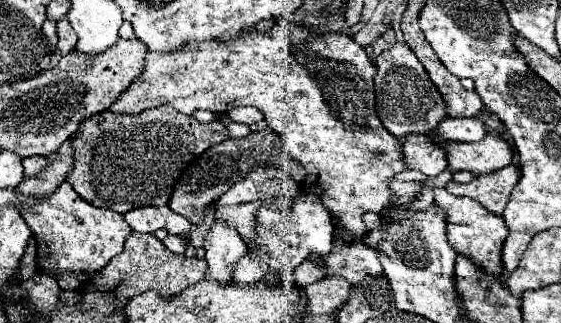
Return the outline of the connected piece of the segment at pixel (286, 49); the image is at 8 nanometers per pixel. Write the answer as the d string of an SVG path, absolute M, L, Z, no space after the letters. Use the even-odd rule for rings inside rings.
M284 20L284 22L276 22L276 26L272 28L272 32L268 32L266 36L260 34L260 32L252 32L252 34L246 34L246 38L238 38L238 40L234 40L232 44L224 44L224 42L214 40L214 42L190 44L186 50L172 52L172 54L164 54L164 52L148 52L146 58L144 58L144 70L142 70L142 74L140 74L140 76L138 76L138 78L128 86L126 92L120 94L120 98L110 106L110 112L114 112L114 114L140 114L140 112L144 112L144 110L150 110L150 108L156 108L156 106L162 106L162 104L170 104L170 106L176 108L178 112L182 112L182 114L186 114L186 116L192 116L192 114L194 114L196 110L200 110L200 108L210 110L210 112L216 112L216 114L224 114L224 112L230 112L232 108L236 108L236 106L256 106L256 108L264 114L268 126L270 126L270 128L272 128L272 130L282 138L286 152L288 152L296 162L300 162L300 164L304 166L304 170L306 170L306 178L302 180L302 190L304 190L306 194L316 194L316 196L320 198L322 206L330 212L332 220L340 226L338 232L334 234L332 250L330 250L328 254L310 254L310 258L318 258L318 260L322 260L322 268L324 268L324 274L326 274L326 276L340 276L340 278L348 280L352 286L358 286L358 284L362 284L366 278L372 278L372 280L382 278L380 250L378 250L378 248L372 248L372 246L366 244L366 234L368 234L368 230L366 230L362 218L364 218L364 214L370 212L370 210L376 212L376 214L382 212L386 206L390 206L390 204L396 200L394 192L390 190L390 182L394 180L394 176L396 176L398 172L402 172L402 170L408 168L408 166L406 166L406 160L404 160L404 152L402 152L402 144L400 144L400 140L398 140L394 134L390 134L390 132L382 126L380 118L376 116L374 74L376 74L376 66L370 62L370 58L368 58L368 54L364 52L364 48L358 46L352 38L348 38L348 36L344 36L344 34L326 34L326 36L316 36L316 34L308 32L304 26L300 26L300 24L296 24L296 22L288 22L288 20ZM344 232L352 234L354 238L352 238L352 240L346 240L346 238L344 238Z

